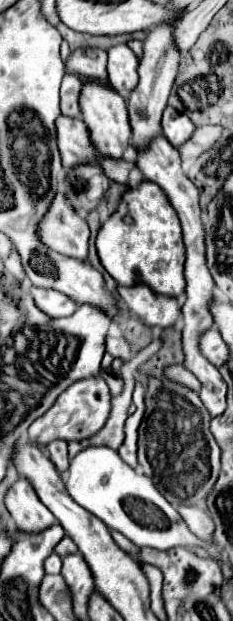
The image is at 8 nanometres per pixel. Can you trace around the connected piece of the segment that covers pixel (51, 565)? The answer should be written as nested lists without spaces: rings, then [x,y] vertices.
[[[49,555],[47,557],[47,561],[43,563],[43,569],[45,569],[45,573],[47,575],[57,575],[59,571],[61,571],[61,557],[59,555]]]

